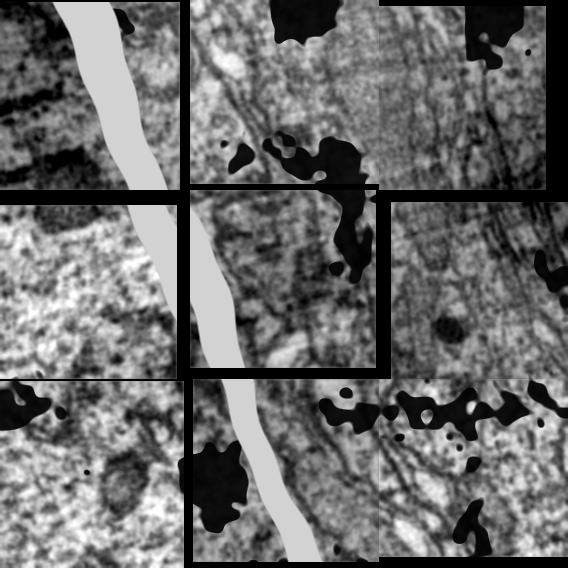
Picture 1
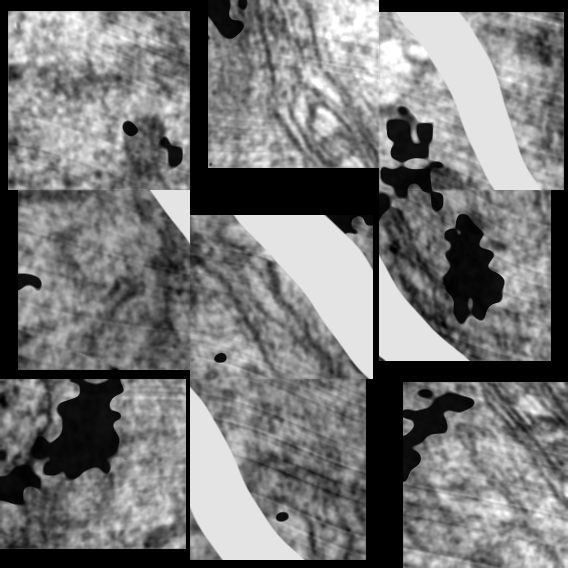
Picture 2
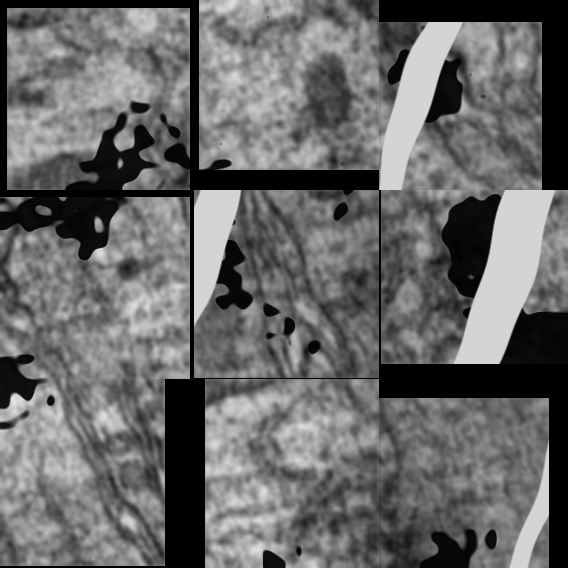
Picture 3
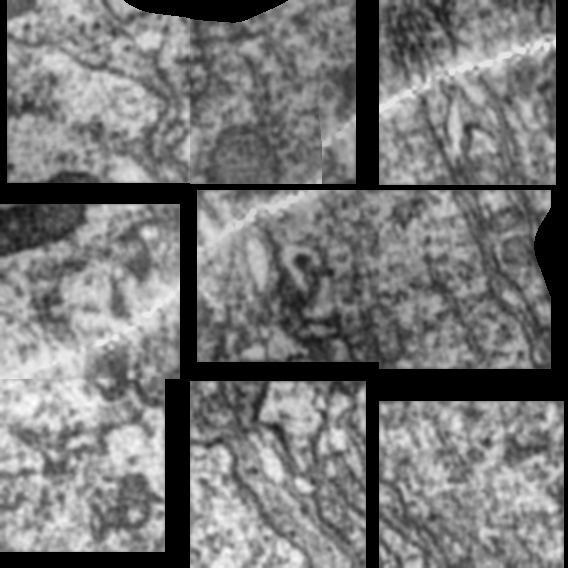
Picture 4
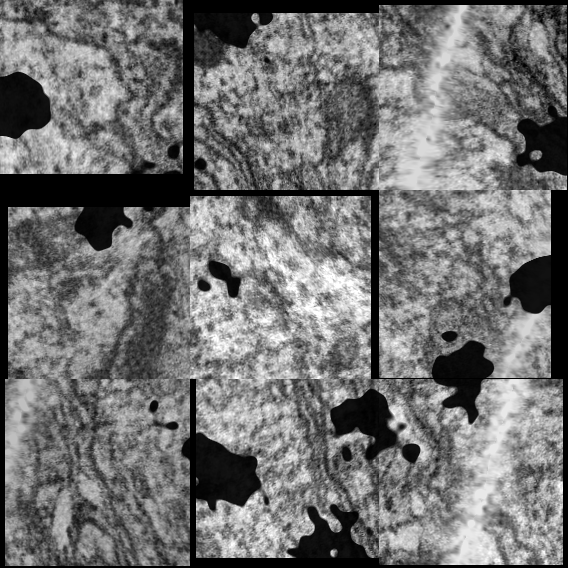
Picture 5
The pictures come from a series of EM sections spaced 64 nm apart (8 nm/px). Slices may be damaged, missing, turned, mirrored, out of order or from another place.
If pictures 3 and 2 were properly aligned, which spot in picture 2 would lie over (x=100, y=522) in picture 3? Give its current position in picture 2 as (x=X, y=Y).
(x=547, y=496)

